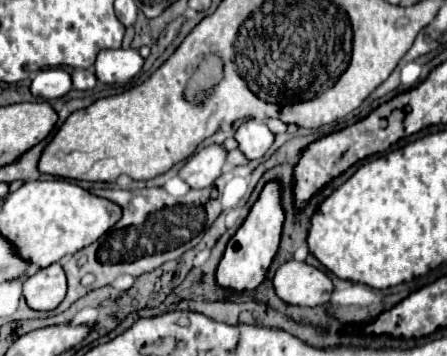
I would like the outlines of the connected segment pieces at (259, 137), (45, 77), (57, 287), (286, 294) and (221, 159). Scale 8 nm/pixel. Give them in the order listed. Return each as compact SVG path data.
M247 120L243 122L235 136L233 136L239 144L239 150L243 152L243 156L247 160L259 160L265 156L265 152L271 148L273 144L273 132L265 126L265 122L259 120Z
M63 68L39 70L31 80L31 94L35 98L53 100L61 98L71 90L71 76Z
M51 264L37 270L23 284L23 296L33 310L53 310L61 304L67 292L65 272L61 264Z
M289 260L277 268L273 288L283 302L293 306L327 304L333 292L333 284L325 272L297 260Z
M211 144L193 154L177 176L185 180L191 188L207 188L219 178L221 168L225 164L225 156L227 152L223 150L223 146Z

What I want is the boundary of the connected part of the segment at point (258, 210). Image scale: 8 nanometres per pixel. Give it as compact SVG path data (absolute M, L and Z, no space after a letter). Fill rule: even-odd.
M271 180L263 186L249 216L245 218L245 222L233 234L233 238L229 240L229 244L225 248L225 254L217 268L219 286L233 288L233 290L251 290L251 288L259 286L271 266L271 260L273 260L277 248L279 248L283 222L285 222L285 210L281 204L281 184L277 180Z

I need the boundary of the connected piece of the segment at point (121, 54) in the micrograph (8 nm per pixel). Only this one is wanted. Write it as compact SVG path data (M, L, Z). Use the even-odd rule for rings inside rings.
M133 48L101 50L95 60L95 76L103 84L125 84L143 66L143 58Z

